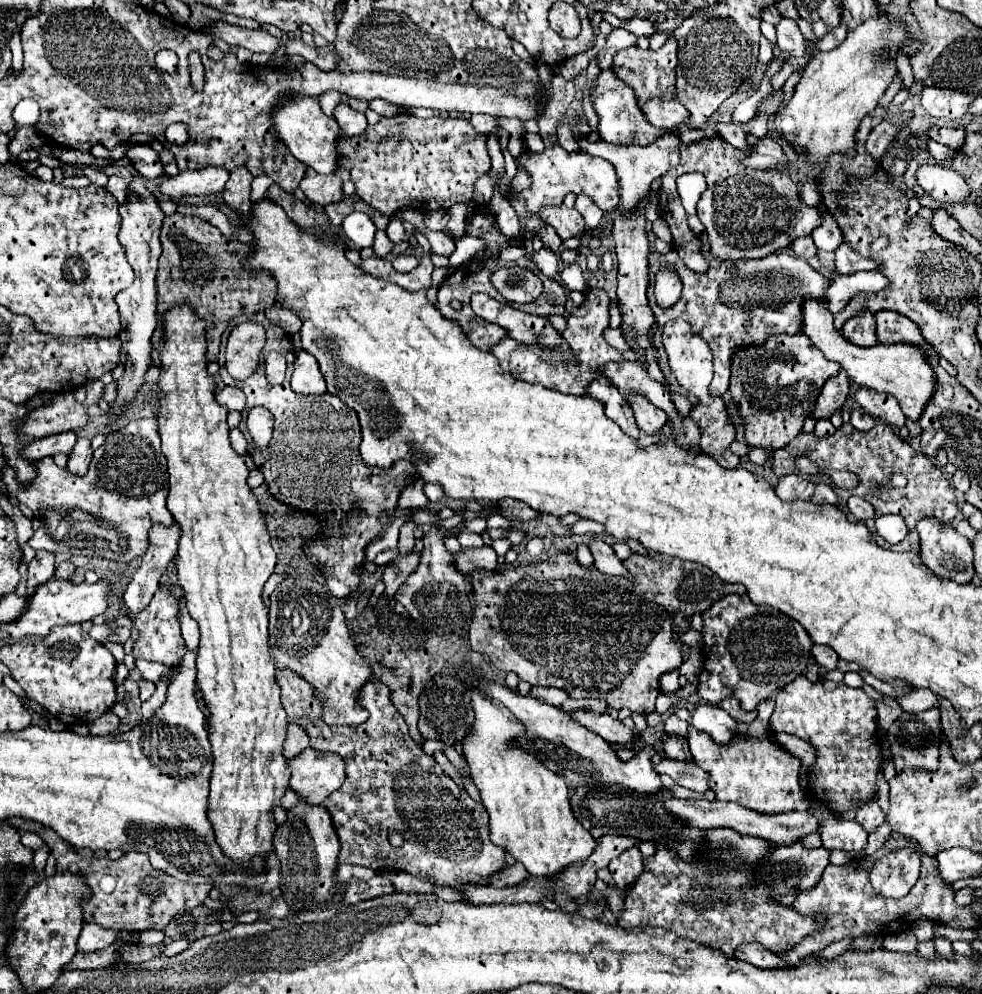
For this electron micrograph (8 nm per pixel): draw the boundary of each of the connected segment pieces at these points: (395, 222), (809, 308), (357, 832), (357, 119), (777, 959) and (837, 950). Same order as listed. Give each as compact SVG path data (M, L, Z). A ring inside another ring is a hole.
M390 218L390 224L388 224L388 228L386 228L386 234L388 234L388 238L390 238L394 244L398 244L398 242L402 242L402 240L408 240L400 218Z
M806 298L802 302L802 326L800 332L806 334L812 344L822 350L822 354L828 360L838 362L848 376L858 384L866 388L874 388L886 394L892 394L902 412L910 420L918 420L922 414L922 408L926 406L926 400L930 400L930 392L934 392L934 374L930 372L926 360L922 360L922 352L918 348L902 346L902 344L874 344L874 346L856 346L850 340L844 338L844 334L834 326L834 316L828 312L828 308L816 300L816 298Z
M282 668L282 670L276 674L276 680L278 680L278 684L282 686L282 706L284 706L286 714L288 714L288 722L296 722L296 724L300 724L302 728L306 728L306 732L308 732L308 736L310 736L310 746L312 746L314 750L336 752L336 754L340 754L340 756L344 758L344 762L346 762L346 780L344 780L344 786L340 786L340 790L336 790L330 798L326 798L326 804L324 804L324 808L326 808L326 810L330 812L330 816L332 816L334 830L336 830L336 834L338 834L338 838L340 838L340 844L342 844L342 846L340 846L340 856L338 856L338 862L340 862L340 864L360 864L360 866L368 866L368 868L372 868L372 870L406 870L406 872L410 872L410 874L432 876L438 886L450 886L450 888L454 888L454 884L456 884L458 878L462 878L462 880L466 880L466 882L474 882L474 884L484 884L486 878L488 878L492 872L496 872L498 868L504 868L504 866L506 866L504 850L502 850L500 846L492 844L490 838L488 838L488 820L486 820L488 812L486 812L486 808L482 808L480 802L476 802L464 788L460 788L460 786L454 782L454 778L450 778L450 776L442 770L442 766L440 766L432 756L428 756L428 754L422 750L422 746L408 734L408 726L406 726L404 718L398 714L398 710L394 708L394 704L392 704L392 700L390 700L390 688L388 688L386 684L382 684L382 682L378 682L378 680L370 680L370 682L366 682L366 684L360 688L360 692L358 692L356 698L358 698L360 704L364 704L364 708L368 710L370 718L368 718L362 726L352 728L352 726L328 726L328 724L322 720L322 706L324 706L322 700L316 698L314 688L310 686L310 682L306 682L304 678L300 678L296 672L292 672L292 670L288 670L288 668ZM390 830L402 834L402 838L404 838L402 846L394 848L394 846L390 844L390 840L388 840Z
M340 102L336 108L334 108L334 118L340 126L340 130L346 134L346 136L358 136L364 132L366 128L366 118L362 112L350 108L348 104Z
M742 944L742 948L738 948L738 952L734 954L734 958L750 962L756 968L762 970L772 970L772 968L790 968L790 964L776 952L762 948L760 944Z
M844 938L840 941L833 942L819 953L816 953L815 956L820 958L832 959L850 949L851 941L852 938Z

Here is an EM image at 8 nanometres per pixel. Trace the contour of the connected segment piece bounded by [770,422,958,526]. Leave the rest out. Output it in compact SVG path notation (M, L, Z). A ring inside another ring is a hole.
M878 422L868 432L860 432L852 424L842 424L832 436L822 438L822 440L814 432L808 432L808 434L800 432L790 444L786 444L786 448L778 448L778 450L770 452L770 462L772 462L774 474L778 478L782 478L786 474L796 472L796 466L794 466L796 456L806 456L812 462L816 462L818 468L824 470L848 470L848 472L856 472L860 476L860 492L858 492L858 488L854 492L848 492L848 490L840 490L840 488L832 486L834 492L838 492L838 498L840 498L838 506L842 510L846 510L848 496L856 494L856 496L866 498L876 508L876 516L882 516L886 512L902 514L906 518L908 526L916 526L920 516L922 518L934 516L934 518L950 524L958 514L956 494L954 494L950 480L944 476L944 472L940 468L936 468L930 462L930 458L916 452L908 442L902 442L902 438L898 438L894 434L892 426L886 422ZM890 474L904 474L908 478L908 484L904 488L890 488L888 486Z

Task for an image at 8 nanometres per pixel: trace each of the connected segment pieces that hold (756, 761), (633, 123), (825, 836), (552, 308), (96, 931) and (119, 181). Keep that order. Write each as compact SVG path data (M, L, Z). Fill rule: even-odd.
M756 718L754 722L736 722L738 734L726 742L716 744L705 732L689 726L687 740L696 764L710 772L710 788L720 802L738 802L762 814L778 814L788 810L808 810L806 794L800 790L798 774L800 760L786 752L776 740L770 724Z
M610 68L608 70L600 70L600 74L594 78L594 84L592 84L592 90L590 90L590 98L592 98L594 110L596 110L598 118L600 118L598 132L600 132L602 140L606 140L606 142L648 146L648 144L654 144L654 140L658 140L660 136L666 134L666 130L654 128L646 120L634 90L628 84L624 84L624 80L620 80L616 76L616 72L610 70Z
M820 810L812 812L820 826L820 838L822 838L822 846L826 846L828 850L846 850L846 852L862 852L866 848L868 842L868 834L866 830L858 824L858 822L850 822L850 820L838 820L834 816L826 816Z
M542 278L544 282L544 292L540 294L538 300L528 302L528 304L514 304L514 308L522 310L522 312L530 312L536 316L552 316L552 314L564 314L564 304L566 304L566 290L562 284L550 280L550 278Z
M84 924L80 938L78 938L78 950L82 952L92 952L92 950L102 950L114 940L126 940L126 942L138 942L138 934L122 934L122 932L108 932L106 928L98 928L96 924Z
M110 176L108 178L108 184L106 184L106 190L116 196L118 202L122 202L126 198L126 184L128 184L128 178L122 178L122 176Z

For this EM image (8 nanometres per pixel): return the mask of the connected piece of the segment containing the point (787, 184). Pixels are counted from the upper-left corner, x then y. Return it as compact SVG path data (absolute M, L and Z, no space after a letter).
M706 138L700 142L680 146L680 166L662 176L658 204L660 216L670 226L674 250L678 252L682 262L694 272L706 272L709 264L700 255L700 241L688 226L684 208L680 204L680 196L676 192L676 178L686 172L700 172L706 176L708 188L699 200L697 214L710 240L710 254L720 260L740 262L748 258L764 258L768 254L776 254L784 250L794 238L810 236L810 232L822 222L820 212L816 208L806 206L800 200L798 188L794 186L788 174L778 170L746 168L744 164L740 164L740 156L744 156L744 152L734 148L724 138Z

